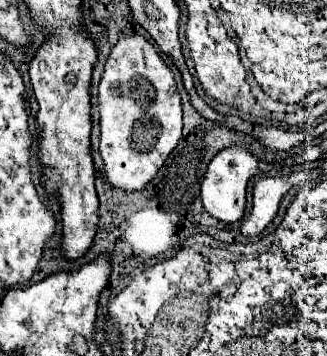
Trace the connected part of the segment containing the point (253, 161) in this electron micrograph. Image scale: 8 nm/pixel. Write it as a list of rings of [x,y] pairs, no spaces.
[[[233,144],[225,150],[221,150],[211,164],[207,166],[207,174],[205,180],[201,184],[201,200],[205,210],[215,216],[221,222],[237,222],[243,218],[245,214],[245,204],[247,204],[247,182],[251,176],[269,170],[269,162],[263,162],[261,158],[257,158],[249,148]]]

